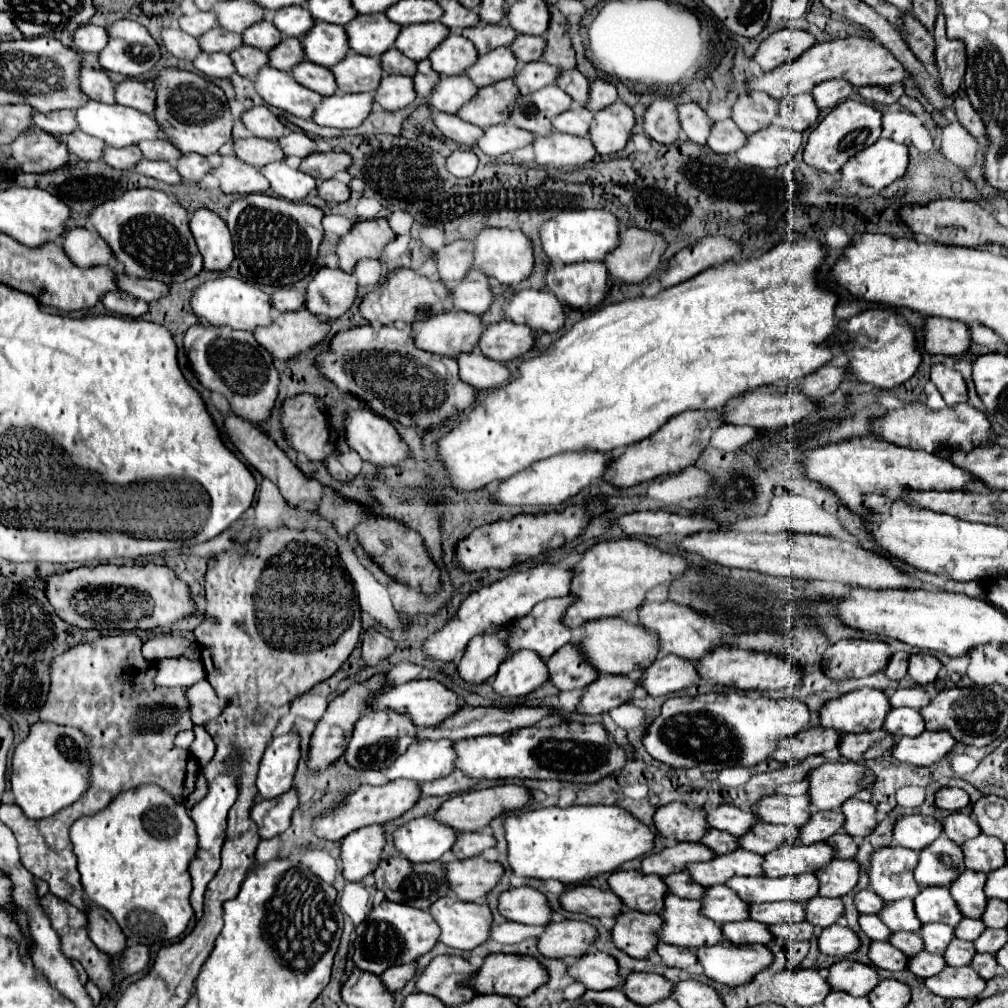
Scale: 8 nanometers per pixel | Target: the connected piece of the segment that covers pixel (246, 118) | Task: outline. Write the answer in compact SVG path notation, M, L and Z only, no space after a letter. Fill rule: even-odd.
M254 106L254 108L246 110L242 114L242 122L244 122L246 130L258 138L278 140L286 132L282 122L266 106Z

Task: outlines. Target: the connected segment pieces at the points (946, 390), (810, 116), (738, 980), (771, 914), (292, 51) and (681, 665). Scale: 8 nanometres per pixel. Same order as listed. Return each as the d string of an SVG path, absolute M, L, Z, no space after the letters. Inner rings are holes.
M936 364L930 370L930 380L936 384L938 392L942 394L942 398L944 398L944 402L948 406L968 402L966 384L964 384L964 378L962 378L962 374L958 370L946 368L944 364Z
M800 94L782 100L780 114L776 116L774 124L794 128L796 132L804 132L806 128L816 124L816 118L818 118L818 108L814 104L814 98L810 94Z
M718 942L714 946L694 948L692 952L702 964L704 976L728 986L750 982L774 960L772 952L764 944L734 946L728 942Z
M764 902L750 904L748 918L762 924L780 924L780 922L802 922L804 920L804 904L798 902Z
M286 36L282 38L280 44L276 44L270 50L270 62L268 66L278 68L278 70L292 70L292 66L296 66L296 62L302 62L304 50L300 46L300 40L294 36Z
M660 656L654 664L640 670L638 686L644 688L650 696L664 696L678 692L692 682L700 680L694 668L694 662L680 660L676 656Z

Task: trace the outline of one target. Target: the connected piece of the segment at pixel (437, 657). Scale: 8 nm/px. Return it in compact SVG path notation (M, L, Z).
M542 564L542 566L530 568L526 572L514 572L506 578L470 594L462 602L460 610L444 624L442 630L438 630L426 638L426 642L422 646L424 656L432 662L444 662L444 664L454 662L466 650L466 646L474 638L474 634L488 634L498 628L504 628L510 622L526 616L542 600L568 596L570 578L572 578L570 570L560 570L560 568L552 568L550 564Z

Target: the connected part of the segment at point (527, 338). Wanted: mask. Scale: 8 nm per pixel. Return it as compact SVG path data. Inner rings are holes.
M510 320L488 324L478 340L480 352L498 362L522 356L532 348L532 344L534 344L532 330L528 326L520 326Z

